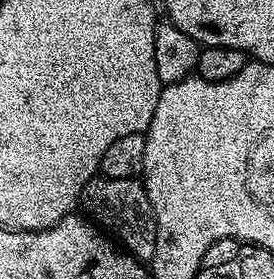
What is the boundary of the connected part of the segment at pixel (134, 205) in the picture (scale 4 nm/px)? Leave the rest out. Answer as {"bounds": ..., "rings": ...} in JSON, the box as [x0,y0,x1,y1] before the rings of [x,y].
{"bounds":[80,178,156,262],"rings":[[[131,178],[98,183],[91,182],[84,186],[80,204],[83,209],[86,207],[85,215],[97,221],[125,251],[135,256],[137,260],[143,262],[153,260],[156,254],[156,222],[152,202],[148,202],[148,194],[141,179]]]}

